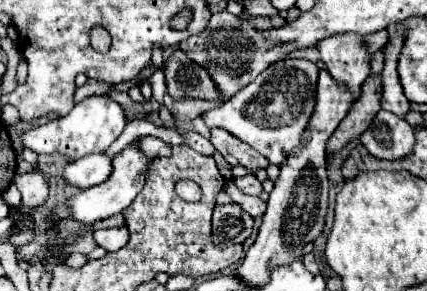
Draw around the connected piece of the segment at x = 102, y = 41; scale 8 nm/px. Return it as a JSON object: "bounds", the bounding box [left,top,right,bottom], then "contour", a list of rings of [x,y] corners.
{"bounds":[90,26,111,53],"contour":[[[95,26],[90,32],[90,43],[94,50],[106,53],[111,46],[111,37],[107,30],[101,26]]]}

